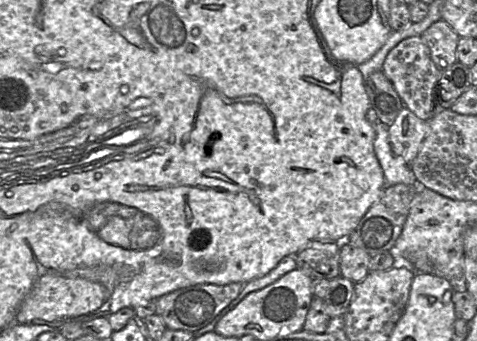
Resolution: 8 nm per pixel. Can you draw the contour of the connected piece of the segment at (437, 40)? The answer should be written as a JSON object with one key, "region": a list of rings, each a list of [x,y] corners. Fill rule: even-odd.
{"region":[[[442,19],[437,22],[431,24],[421,35],[420,35],[423,43],[425,43],[429,50],[430,56],[437,67],[437,69],[441,72],[444,72],[457,60],[457,46],[460,37],[450,28],[450,26]]]}

